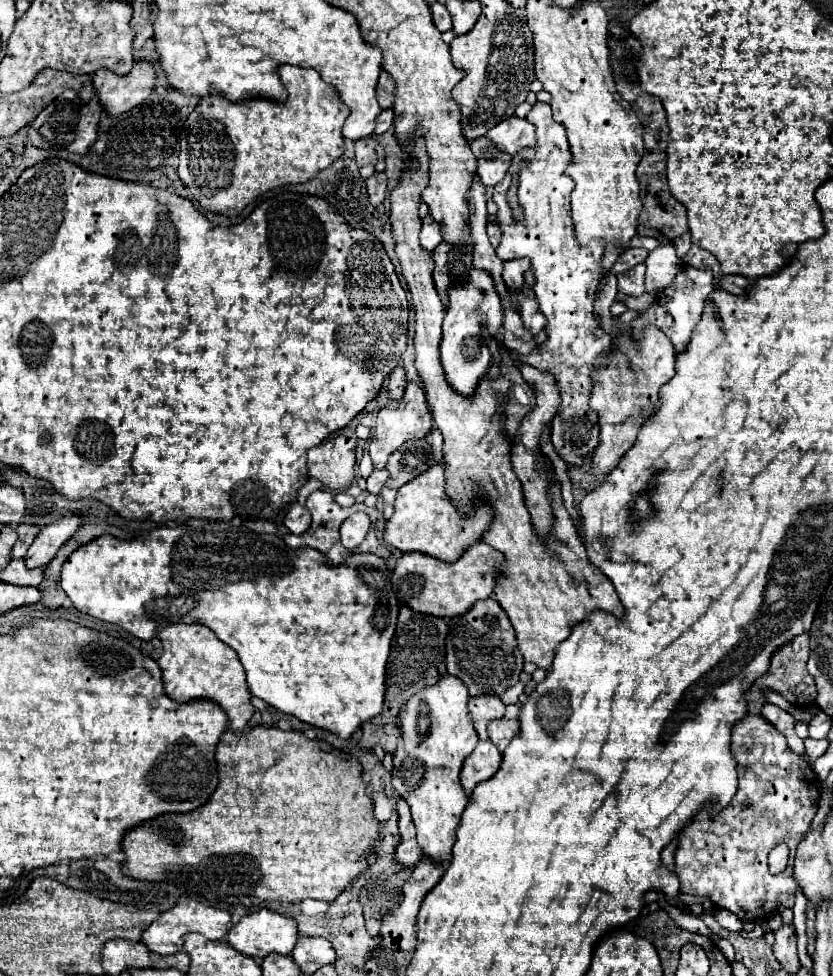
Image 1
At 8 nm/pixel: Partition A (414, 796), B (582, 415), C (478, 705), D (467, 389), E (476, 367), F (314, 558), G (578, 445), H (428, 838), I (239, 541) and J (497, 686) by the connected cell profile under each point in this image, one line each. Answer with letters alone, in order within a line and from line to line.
A H
B G
C
D E
F I
J

